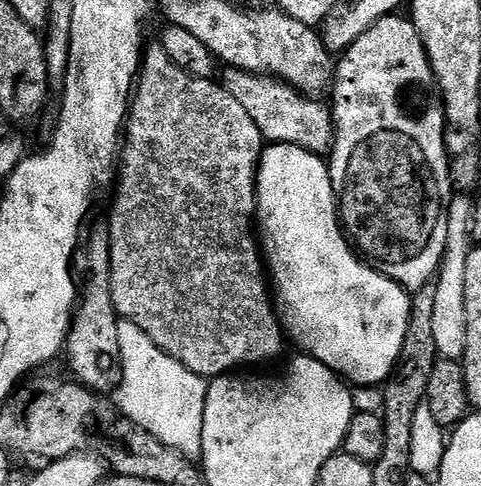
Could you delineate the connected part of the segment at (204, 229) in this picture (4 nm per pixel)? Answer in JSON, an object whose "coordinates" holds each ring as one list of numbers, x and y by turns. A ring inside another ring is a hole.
{"coordinates":[[148,45,141,63,141,73,126,111,125,144,117,158,117,181,114,183,115,199,111,202,111,219,105,222,111,241,111,291,113,304,120,319,131,321,153,340,162,352,180,361,185,368,197,376,210,380,221,374,238,371,239,366,255,366,258,362,271,362,283,350,285,331,273,305,273,294,269,289,269,278,265,273,265,258,261,253,253,223,257,218,255,185,259,179,259,157,265,149,265,139,253,124,249,112,229,96,229,92,218,81,198,78,173,64,165,56,162,45]]}

